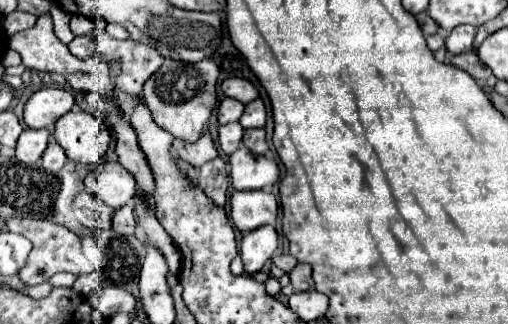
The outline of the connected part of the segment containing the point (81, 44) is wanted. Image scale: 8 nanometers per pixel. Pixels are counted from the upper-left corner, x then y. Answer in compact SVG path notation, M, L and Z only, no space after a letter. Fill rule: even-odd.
M77 36L69 44L69 52L77 58L89 58L93 52L93 38L91 36Z

